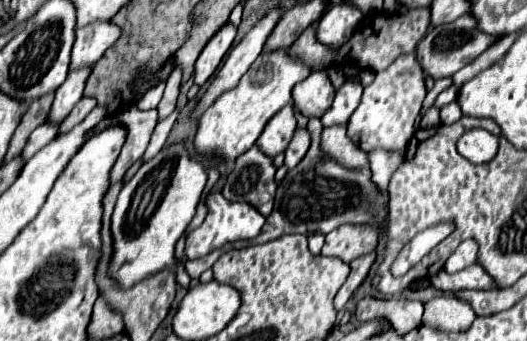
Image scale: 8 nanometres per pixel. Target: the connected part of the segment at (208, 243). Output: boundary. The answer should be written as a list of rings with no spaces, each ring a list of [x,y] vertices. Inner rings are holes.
[[[216,192],[208,198],[208,216],[206,216],[206,220],[202,222],[202,226],[198,226],[196,230],[192,230],[188,234],[184,256],[186,256],[186,260],[196,260],[196,258],[206,256],[212,250],[220,248],[226,242],[256,238],[260,234],[262,226],[264,226],[264,220],[266,218],[254,206],[248,206],[244,202],[230,202],[220,192]]]

